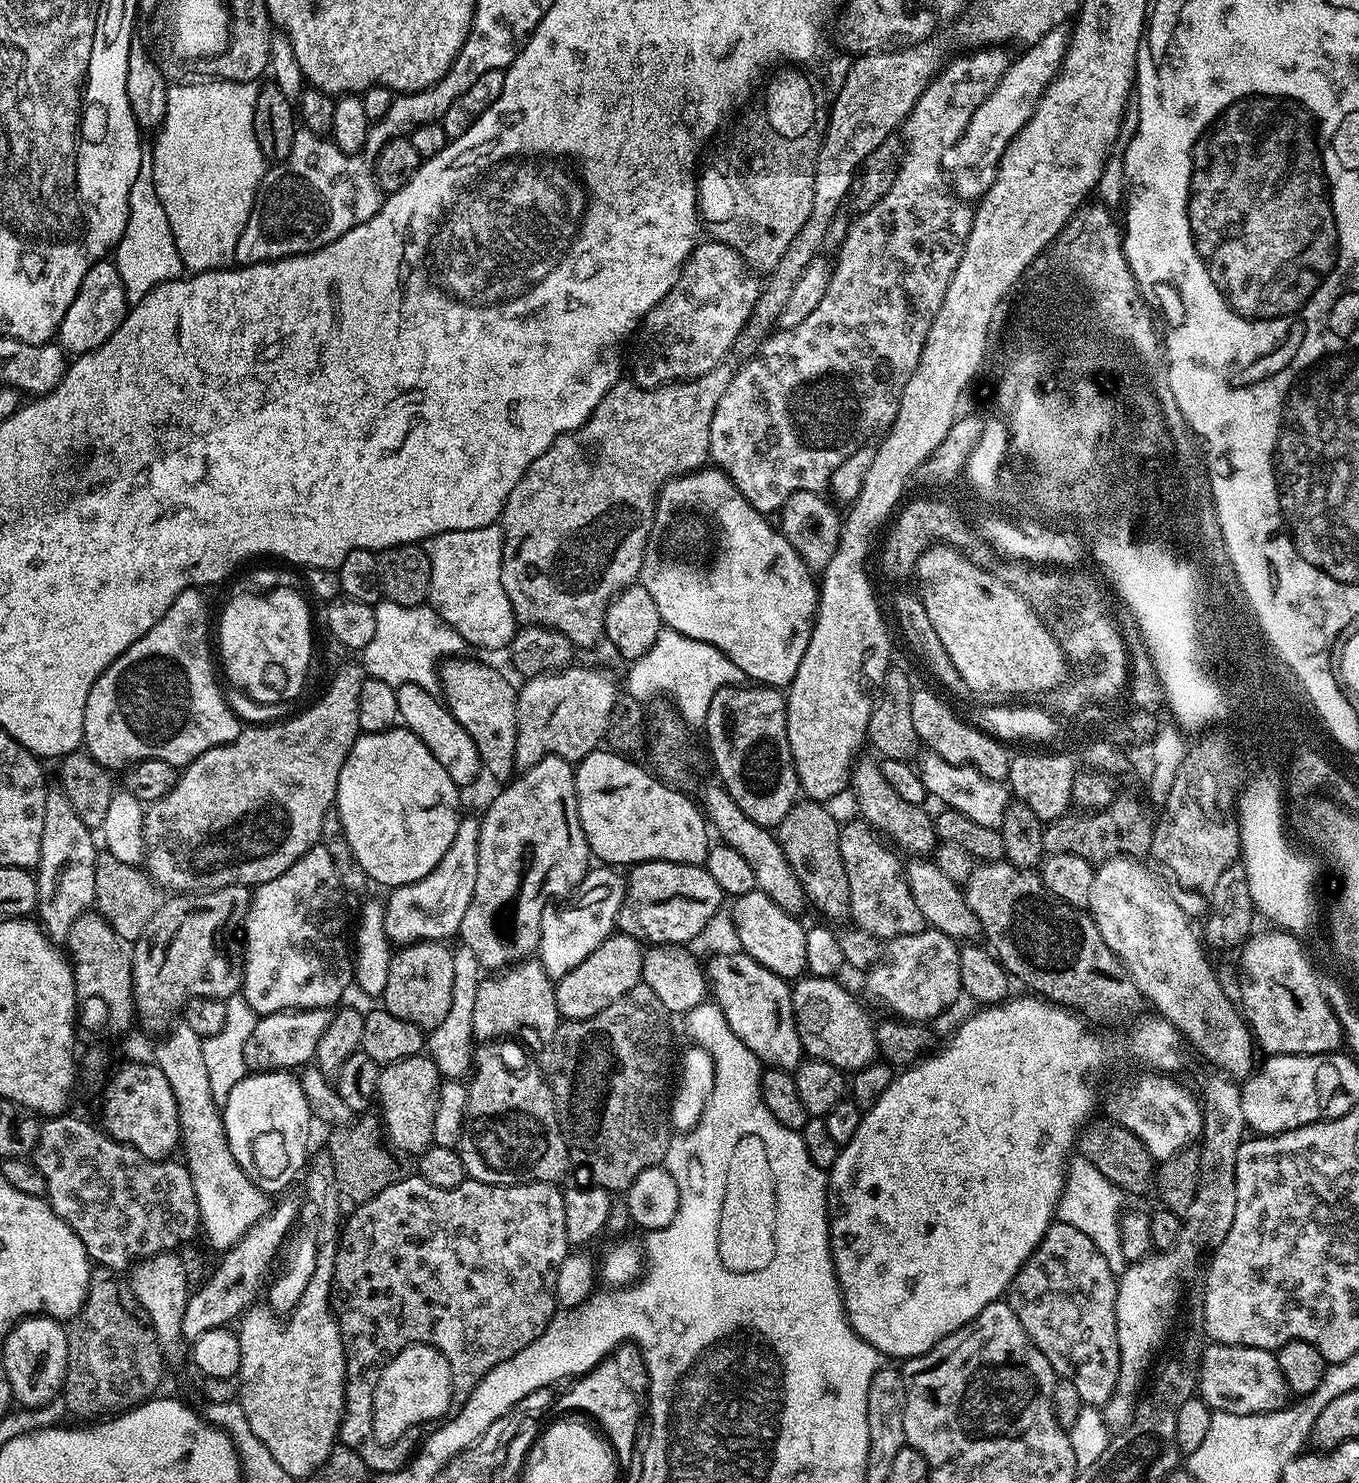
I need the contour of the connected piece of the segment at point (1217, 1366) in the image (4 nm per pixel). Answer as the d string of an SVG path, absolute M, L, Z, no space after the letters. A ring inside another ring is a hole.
M1239 1346L1208 1347L1205 1347L1198 1357L1198 1364L1202 1369L1198 1396L1208 1403L1213 1412L1230 1414L1275 1412L1278 1406L1285 1403L1286 1385L1279 1372L1276 1357L1270 1354L1269 1349Z

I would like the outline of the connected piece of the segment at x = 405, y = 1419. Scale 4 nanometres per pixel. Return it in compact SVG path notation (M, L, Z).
M428 1344L408 1345L405 1354L380 1372L372 1389L372 1433L379 1445L393 1447L412 1426L439 1421L448 1414L454 1395L452 1368L439 1349Z

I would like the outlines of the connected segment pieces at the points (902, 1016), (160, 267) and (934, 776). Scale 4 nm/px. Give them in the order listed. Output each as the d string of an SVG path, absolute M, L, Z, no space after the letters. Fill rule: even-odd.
M936 928L909 936L896 936L887 941L882 959L867 969L868 992L902 1021L931 1022L956 999L961 999L959 953L957 941Z
M146 158L141 162L138 178L134 178L134 186L130 186L126 230L114 249L114 263L128 303L132 306L139 305L140 300L150 294L150 290L171 280L181 279L185 271L178 246L174 246L170 222L166 222L166 210L162 210L162 202L158 202L158 194L154 190L151 159Z
M931 750L921 751L919 756L918 771L929 797L933 801L941 800L941 805L966 814L966 818L979 822L981 826L990 826L991 828L1002 826L1002 818L1010 803L1010 789L1007 783L986 778L970 764L946 762L946 758L942 758L937 752Z

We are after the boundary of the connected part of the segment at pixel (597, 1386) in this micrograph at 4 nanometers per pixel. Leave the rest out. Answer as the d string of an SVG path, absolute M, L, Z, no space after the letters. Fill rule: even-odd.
M605 1358L599 1361L593 1367L596 1368L593 1372L585 1371L583 1373L585 1376L561 1398L560 1408L564 1414L589 1412L597 1420L595 1423L602 1429L609 1445L613 1446L615 1459L624 1465L631 1462L632 1451L636 1448L636 1427L640 1424L640 1400L636 1397L635 1390L624 1381L619 1366L610 1360Z

